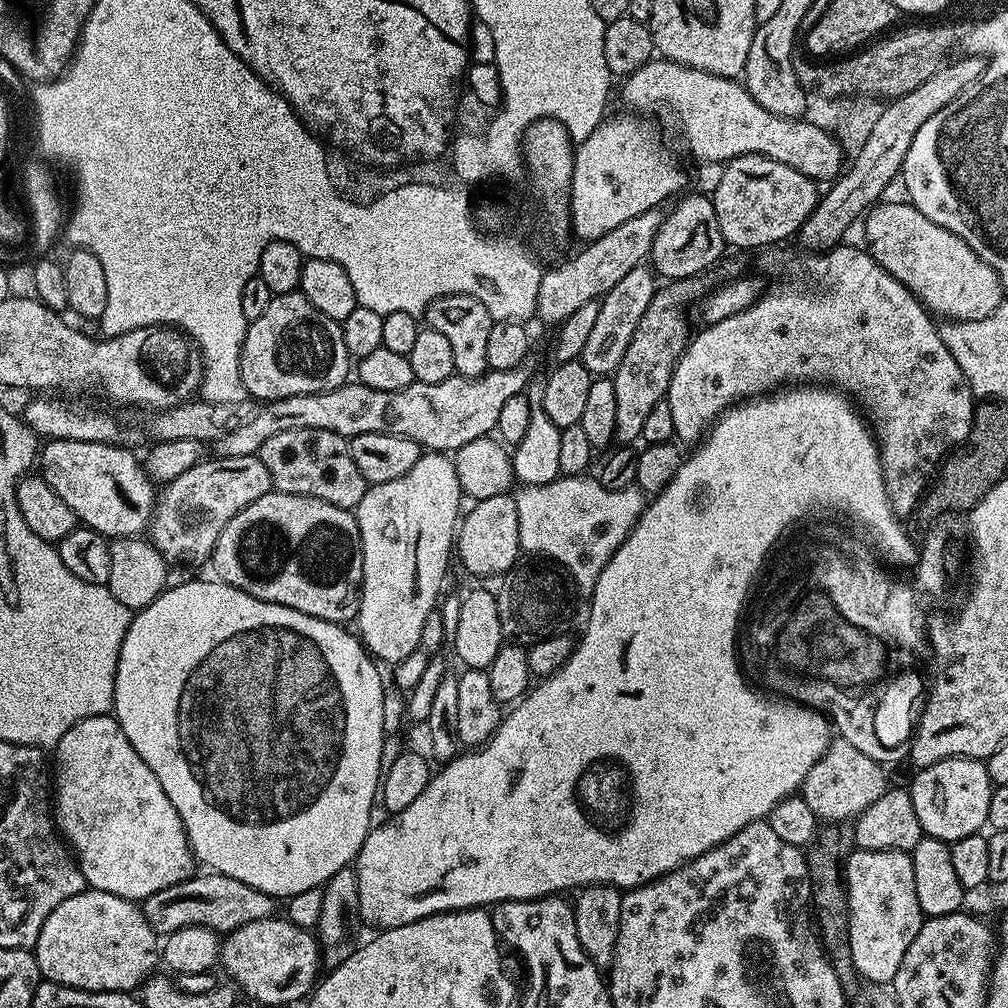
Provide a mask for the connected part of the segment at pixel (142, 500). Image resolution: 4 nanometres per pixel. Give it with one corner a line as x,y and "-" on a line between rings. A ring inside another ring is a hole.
50,440
38,453
38,472
44,481
74,510
81,525
96,529
103,536
119,538
121,536
139,537
152,521
152,509
156,507
158,488
144,472
141,457
132,453
133,449
118,444
99,444
98,442
74,442
73,440

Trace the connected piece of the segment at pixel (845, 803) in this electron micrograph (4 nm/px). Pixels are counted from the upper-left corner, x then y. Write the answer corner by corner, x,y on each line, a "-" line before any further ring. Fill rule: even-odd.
833,739
828,749
814,762
814,766
806,774
802,795
806,806
814,810
817,821
848,822
860,816
870,802
874,802
889,787
890,780
884,777
885,765
874,758
862,754
851,739
-
828,820
828,821
824,821

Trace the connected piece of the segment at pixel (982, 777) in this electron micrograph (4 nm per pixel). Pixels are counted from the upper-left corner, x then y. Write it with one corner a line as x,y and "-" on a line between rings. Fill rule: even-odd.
954,756
950,760
940,760
928,768
921,768
910,783
914,811
918,814
918,822
925,836
933,836
939,840
954,841
966,838
970,834
981,831
988,823
990,798
994,787
988,766
984,760
969,760
967,756

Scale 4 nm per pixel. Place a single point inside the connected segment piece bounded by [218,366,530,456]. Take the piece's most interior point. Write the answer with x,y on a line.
441,416

